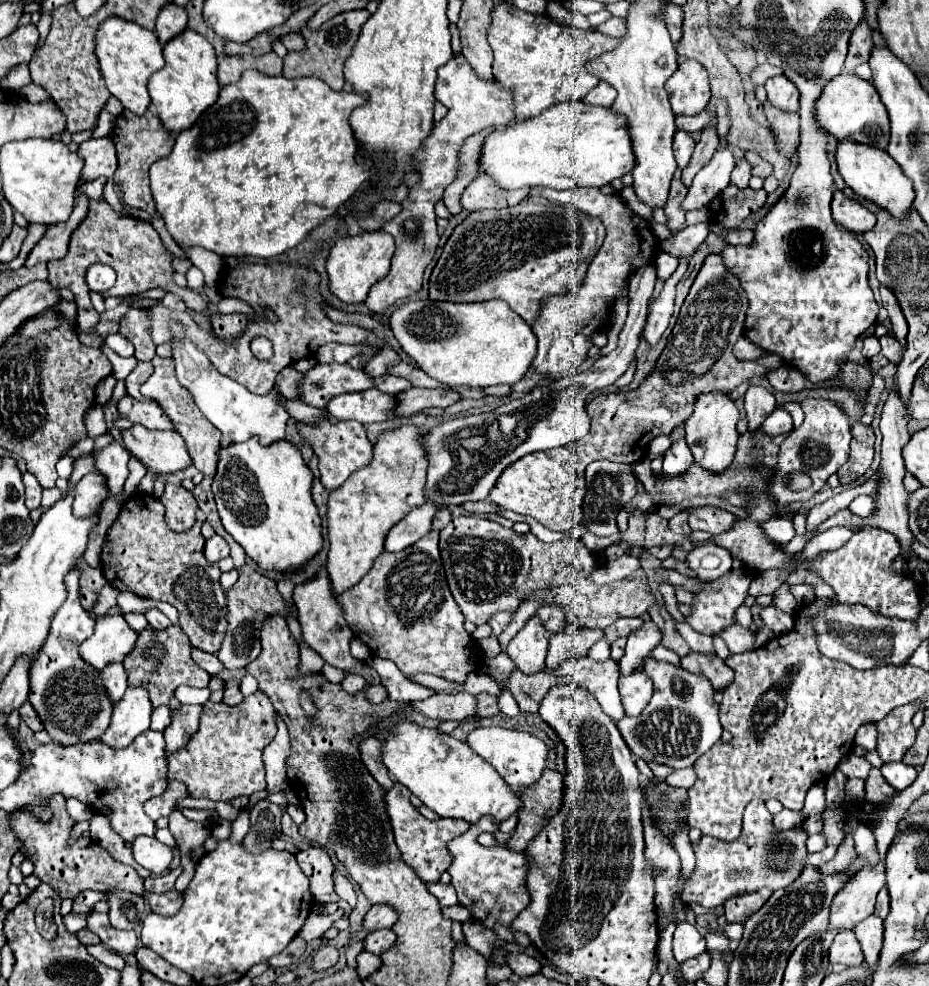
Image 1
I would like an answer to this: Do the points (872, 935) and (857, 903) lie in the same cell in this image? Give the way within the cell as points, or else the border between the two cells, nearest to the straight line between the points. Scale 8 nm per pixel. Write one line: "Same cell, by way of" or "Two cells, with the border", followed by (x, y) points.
Two cells, with the border (852, 930), (853, 926), (856, 926), (859, 922), (861, 922), (861, 920), (864, 920), (865, 918), (867, 918), (867, 916), (870, 916), (874, 913)

